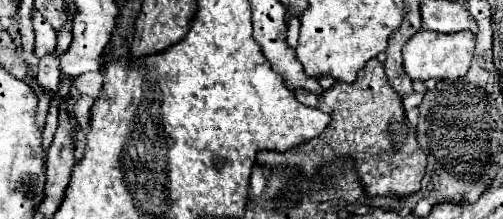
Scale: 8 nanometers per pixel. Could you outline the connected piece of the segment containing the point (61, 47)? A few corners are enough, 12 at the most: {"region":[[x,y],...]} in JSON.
{"region":[[64,20],[57,33],[57,54],[66,52],[72,37],[72,20]]}

